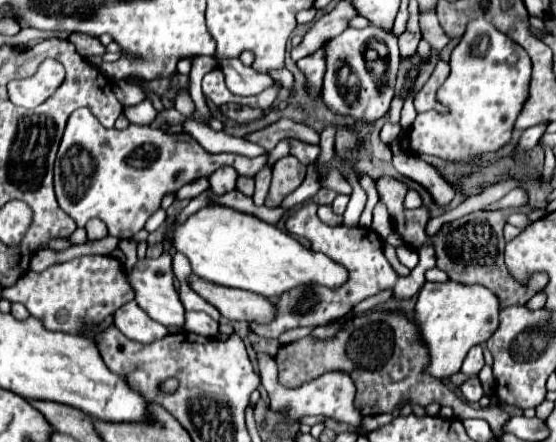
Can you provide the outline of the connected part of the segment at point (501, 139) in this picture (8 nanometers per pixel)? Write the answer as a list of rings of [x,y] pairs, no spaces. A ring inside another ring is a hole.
[[[471,21],[467,25],[465,35],[457,43],[451,53],[451,73],[447,81],[441,85],[437,99],[447,107],[447,113],[427,111],[419,113],[413,121],[413,129],[409,129],[411,153],[429,153],[443,159],[469,159],[477,153],[497,151],[511,139],[513,123],[523,107],[523,99],[527,97],[527,79],[531,77],[531,59],[523,47],[511,41],[507,35],[497,31],[497,27],[489,21]]]

